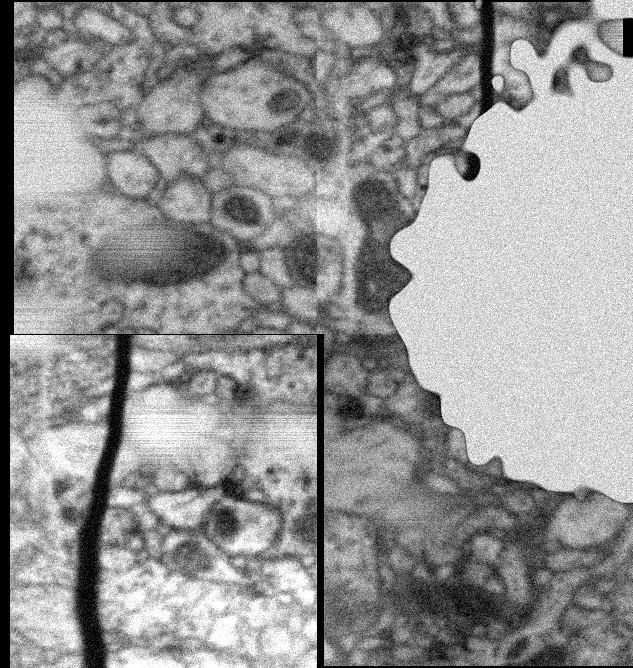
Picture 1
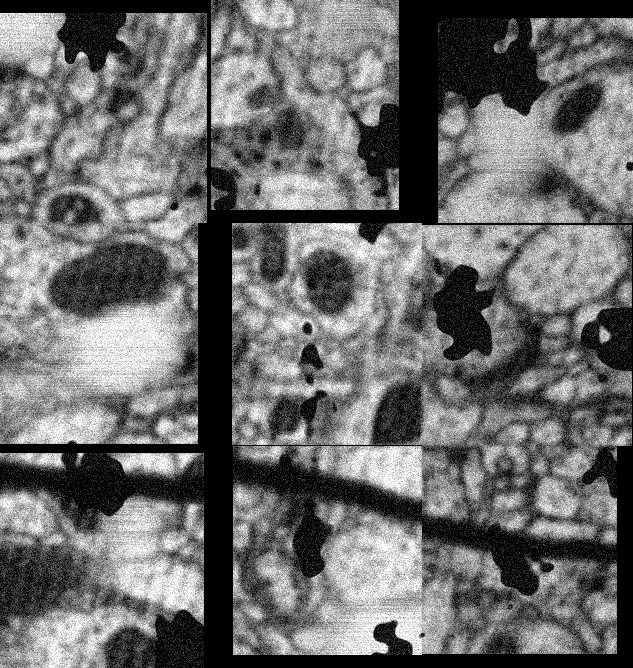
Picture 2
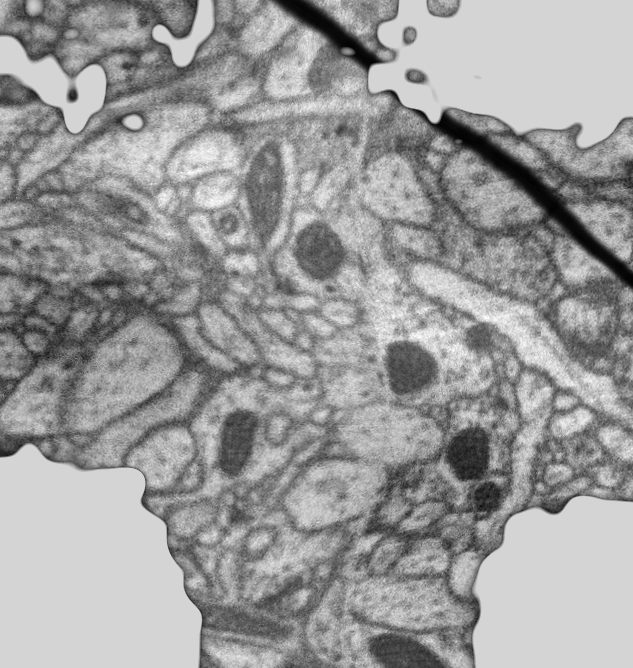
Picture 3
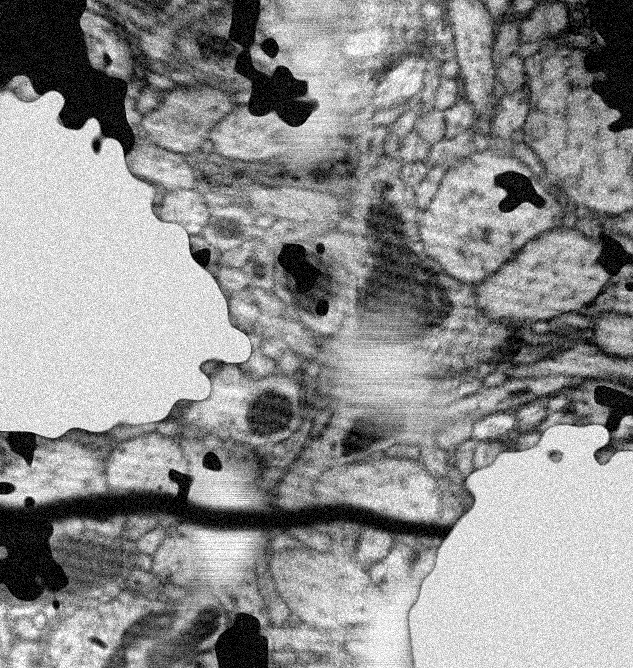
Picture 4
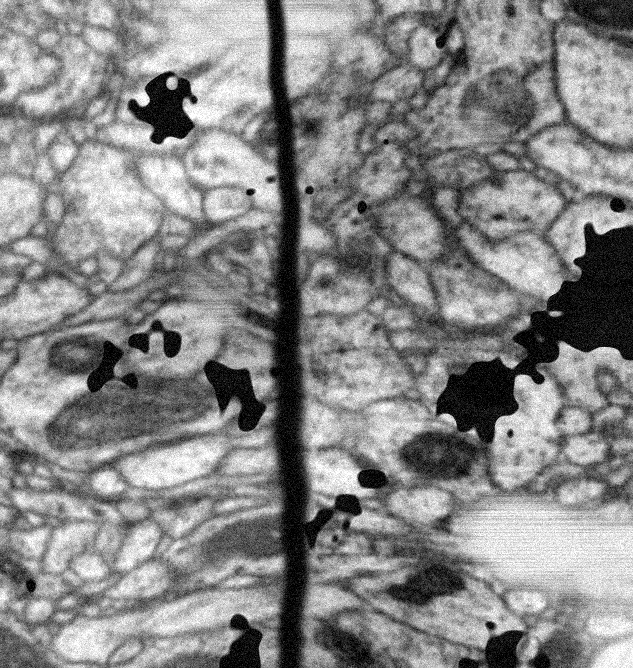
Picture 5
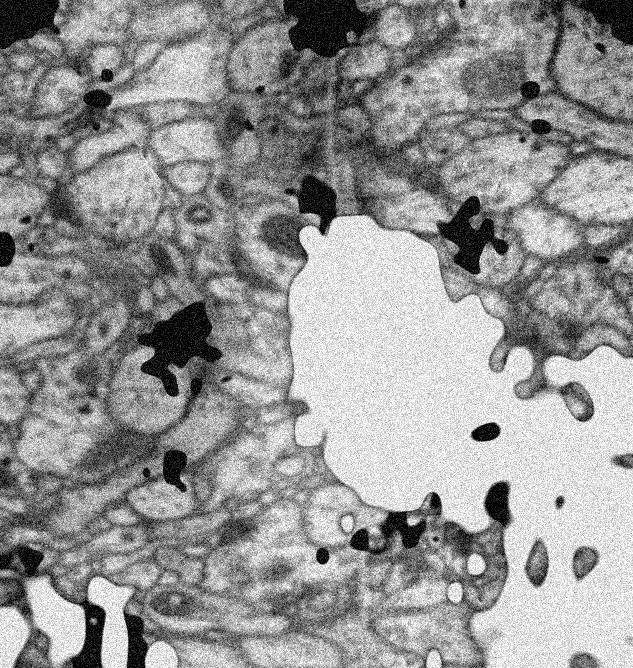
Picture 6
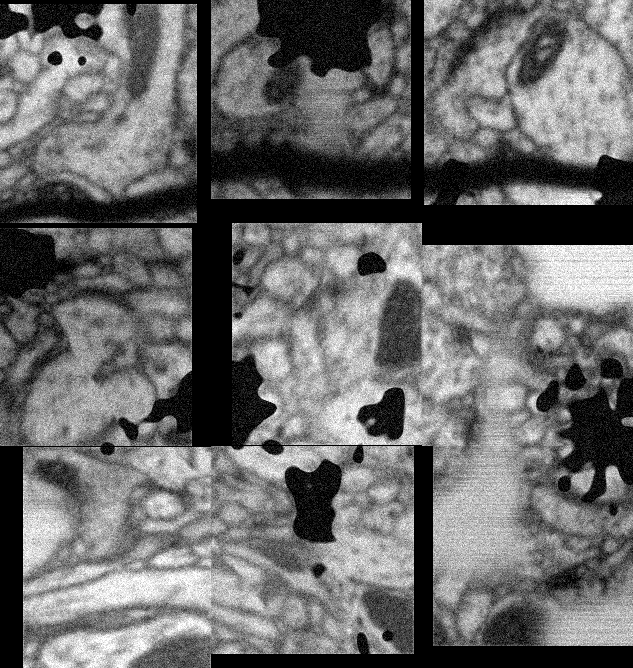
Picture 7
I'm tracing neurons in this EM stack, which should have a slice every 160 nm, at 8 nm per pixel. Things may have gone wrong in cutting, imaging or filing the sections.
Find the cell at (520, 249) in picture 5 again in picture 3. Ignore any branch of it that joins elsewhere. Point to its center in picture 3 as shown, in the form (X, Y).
(583, 262)

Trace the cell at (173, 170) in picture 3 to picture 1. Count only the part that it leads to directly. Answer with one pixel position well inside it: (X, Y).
(131, 174)

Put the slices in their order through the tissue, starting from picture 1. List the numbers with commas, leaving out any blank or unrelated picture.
1, 4, 2, 7, 3, 6, 5

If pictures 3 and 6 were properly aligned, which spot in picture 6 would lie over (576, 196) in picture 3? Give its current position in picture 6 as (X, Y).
(593, 155)

